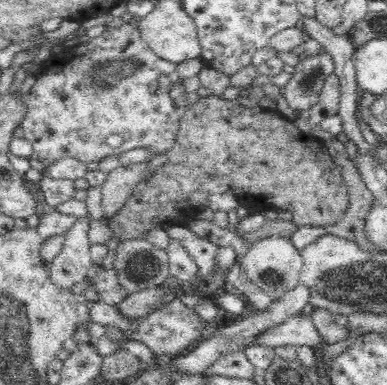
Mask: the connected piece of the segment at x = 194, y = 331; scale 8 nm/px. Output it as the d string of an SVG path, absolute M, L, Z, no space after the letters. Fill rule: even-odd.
M167 300L166 304L155 313L140 318L134 322L134 328L131 329L128 337L133 340L139 340L145 343L155 355L179 355L179 353L189 347L193 341L200 341L201 335L211 323L204 321L197 315L193 307L185 306L185 303L178 300Z

